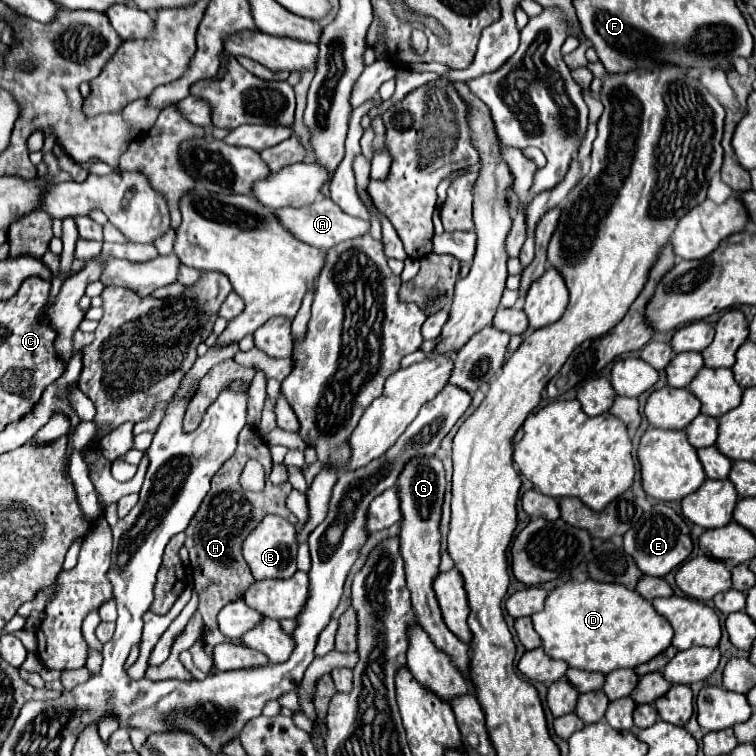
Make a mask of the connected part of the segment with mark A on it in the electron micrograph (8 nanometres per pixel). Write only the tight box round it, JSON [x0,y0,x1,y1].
[276,198,370,250]

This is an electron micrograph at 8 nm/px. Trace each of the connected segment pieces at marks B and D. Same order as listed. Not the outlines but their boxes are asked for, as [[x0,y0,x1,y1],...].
[[244,516,298,580],[532,578,674,674]]

